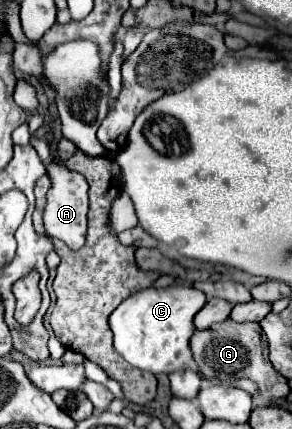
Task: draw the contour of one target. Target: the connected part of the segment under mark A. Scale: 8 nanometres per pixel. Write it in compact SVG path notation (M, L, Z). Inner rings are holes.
M54 158L46 165L51 179L51 188L47 193L44 210L44 228L46 233L67 243L69 249L79 249L85 243L85 229L87 229L87 181L79 173L73 173L61 165L58 158Z

